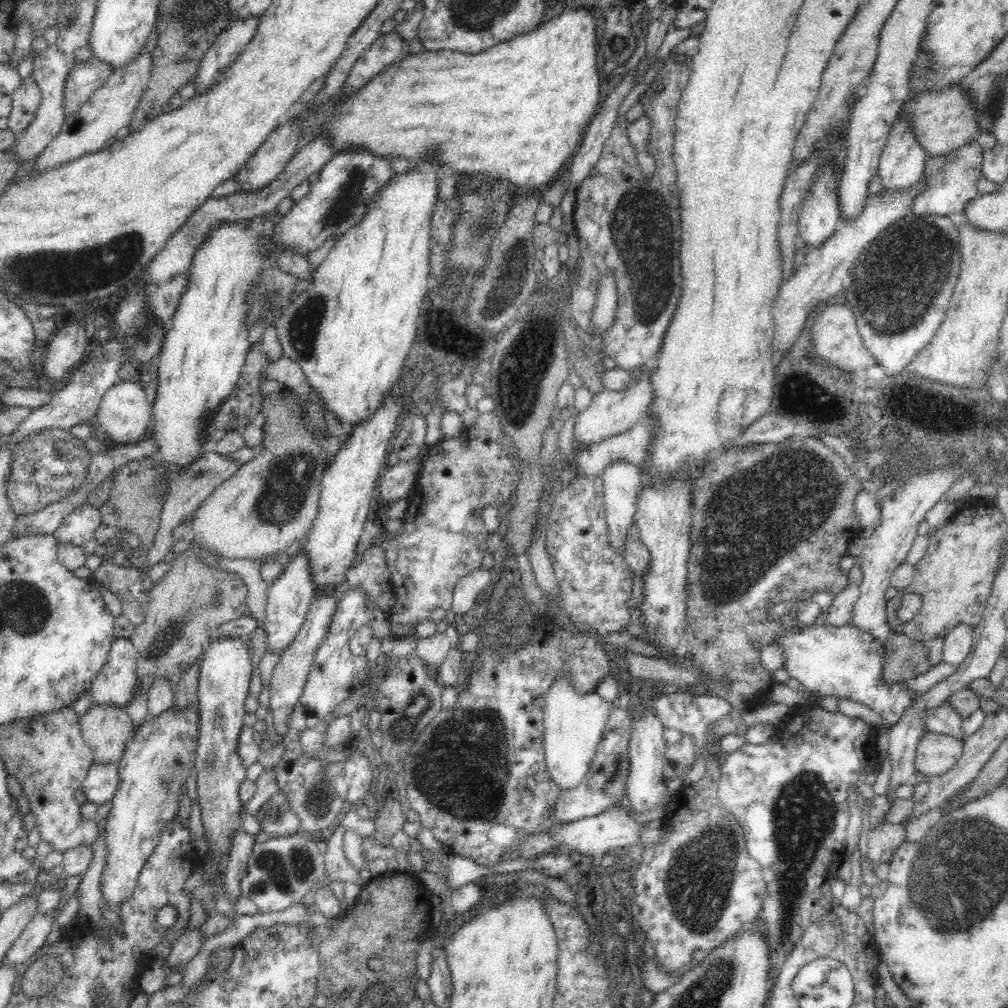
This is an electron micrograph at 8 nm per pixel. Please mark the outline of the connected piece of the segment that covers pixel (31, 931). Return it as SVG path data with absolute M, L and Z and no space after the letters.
M36 912L32 916L32 920L28 922L28 926L24 928L24 932L22 932L20 938L15 940L3 958L1 966L18 966L26 962L39 948L44 946L52 923L57 919L57 917L52 917L52 912L46 914Z

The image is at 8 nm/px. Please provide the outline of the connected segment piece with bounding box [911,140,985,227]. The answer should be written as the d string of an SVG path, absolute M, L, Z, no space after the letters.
M975 140L968 142L966 146L952 150L950 153L938 155L927 155L923 176L927 178L922 192L914 198L911 206L911 214L935 214L936 216L947 216L959 227L965 222L963 216L964 207L974 198L978 198L976 182L980 178L983 167L983 150Z

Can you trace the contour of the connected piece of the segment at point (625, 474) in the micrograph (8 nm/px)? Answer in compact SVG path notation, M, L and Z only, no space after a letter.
M622 459L610 463L601 474L604 480L604 507L606 508L605 518L607 521L608 541L612 549L621 557L624 556L625 538L627 537L630 526L635 523L634 514L638 494L641 492L641 486L644 484L643 470Z

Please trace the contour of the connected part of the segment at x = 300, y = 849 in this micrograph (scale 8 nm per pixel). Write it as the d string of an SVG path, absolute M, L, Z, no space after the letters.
M301 831L274 837L252 847L246 874L241 878L241 896L250 898L262 912L276 912L292 904L309 903L310 888L325 872L324 853Z

